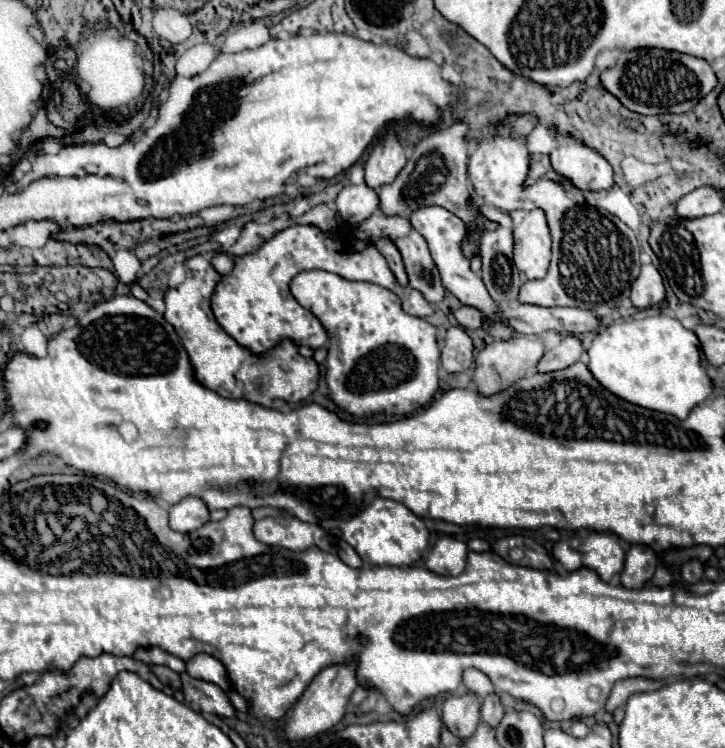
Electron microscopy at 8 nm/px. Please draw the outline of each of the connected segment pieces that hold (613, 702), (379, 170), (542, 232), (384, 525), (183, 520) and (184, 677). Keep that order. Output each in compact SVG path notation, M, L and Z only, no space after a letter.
M625 678L625 680L619 680L613 690L611 690L611 696L605 704L605 710L611 714L615 708L619 706L625 706L627 698L635 692L651 692L651 690L657 690L659 686L663 686L665 682L655 682L655 680L645 680L645 678Z
M387 132L383 138L377 140L375 148L371 150L367 164L365 164L365 182L371 188L379 188L395 180L395 176L405 166L407 156L405 148L401 146L397 134Z
M535 208L515 226L515 264L523 278L545 276L551 260L551 234L545 212Z
M375 498L361 514L351 520L325 520L319 522L323 528L339 528L343 540L353 546L361 560L369 566L409 566L419 560L427 548L427 526L421 518L409 512L395 500Z
M189 496L169 510L169 526L177 532L193 532L209 522L209 510L201 498Z
M181 674L181 684L183 684L183 694L185 700L193 710L199 712L209 712L217 714L221 718L231 718L235 716L235 708L229 700L229 696L215 684L191 678L189 674Z

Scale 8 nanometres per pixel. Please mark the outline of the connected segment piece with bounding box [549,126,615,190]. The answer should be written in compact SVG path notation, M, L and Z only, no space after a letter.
M549 126L549 134L557 140L557 150L551 152L553 168L569 178L581 190L607 190L615 184L611 164L593 148L577 138Z

